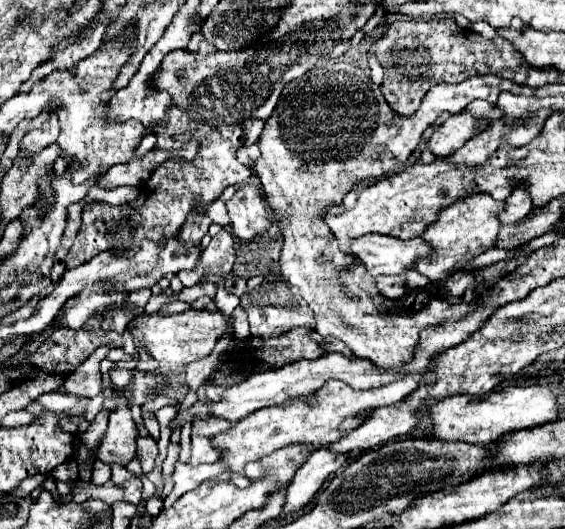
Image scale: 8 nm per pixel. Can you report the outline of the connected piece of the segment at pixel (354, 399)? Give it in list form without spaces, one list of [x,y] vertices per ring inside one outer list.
[[[430,370],[426,374],[406,374],[402,380],[396,380],[388,386],[364,390],[364,392],[352,390],[344,382],[328,382],[320,390],[320,396],[316,402],[308,404],[304,400],[292,400],[292,402],[286,402],[284,406],[270,406],[270,408],[258,410],[256,414],[250,414],[248,418],[242,418],[240,422],[236,422],[230,430],[216,434],[212,438],[212,448],[220,450],[220,462],[226,464],[226,470],[230,474],[228,478],[232,478],[236,486],[248,486],[248,476],[244,474],[244,466],[248,462],[258,462],[264,456],[292,444],[306,444],[306,446],[312,446],[314,450],[326,444],[334,444],[342,436],[340,424],[346,418],[354,416],[358,410],[374,410],[380,406],[392,406],[404,400],[410,392],[414,392],[420,382],[434,382],[434,374]]]

